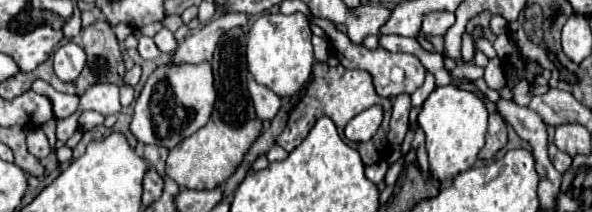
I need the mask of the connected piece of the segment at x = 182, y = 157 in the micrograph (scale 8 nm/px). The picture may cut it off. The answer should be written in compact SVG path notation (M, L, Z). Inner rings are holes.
M242 29L228 31L216 47L212 59L212 71L218 99L212 117L194 135L178 143L178 147L170 151L166 161L166 175L174 179L180 187L214 189L222 185L236 171L244 153L262 131L262 121L256 117L250 95L246 91L246 75L244 75L246 71L242 67L246 65L244 47L246 47L246 35L242 33Z

